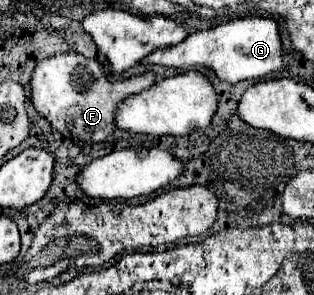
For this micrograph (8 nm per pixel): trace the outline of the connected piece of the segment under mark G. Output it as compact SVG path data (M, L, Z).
M248 16L248 18L238 18L238 20L218 24L216 28L210 30L194 32L176 46L150 52L150 56L146 56L142 64L162 64L162 66L182 68L182 70L186 70L188 66L208 66L218 74L220 80L226 80L230 84L242 80L254 80L254 78L258 80L268 76L270 72L282 70L284 66L282 36L280 36L278 22L274 18Z

